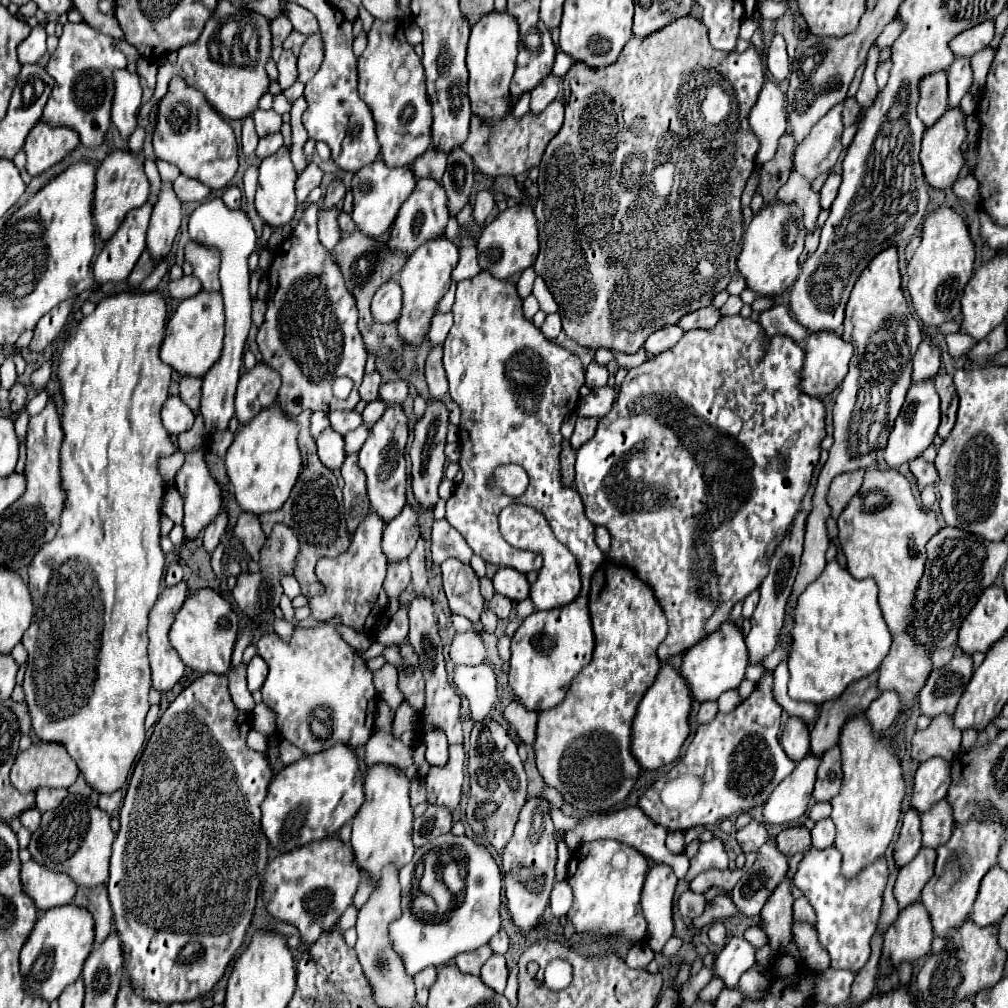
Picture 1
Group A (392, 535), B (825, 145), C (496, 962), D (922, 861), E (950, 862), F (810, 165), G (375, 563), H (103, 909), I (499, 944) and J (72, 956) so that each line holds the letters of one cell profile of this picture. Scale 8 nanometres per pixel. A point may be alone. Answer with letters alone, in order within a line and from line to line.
A
B F
C
D
E
G
H
I
J

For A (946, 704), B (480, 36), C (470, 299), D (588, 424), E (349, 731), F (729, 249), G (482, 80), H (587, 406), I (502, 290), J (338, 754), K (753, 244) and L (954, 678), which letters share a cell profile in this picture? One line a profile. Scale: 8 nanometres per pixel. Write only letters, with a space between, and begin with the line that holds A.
A L
B G
C I
D
E
F
H
J
K

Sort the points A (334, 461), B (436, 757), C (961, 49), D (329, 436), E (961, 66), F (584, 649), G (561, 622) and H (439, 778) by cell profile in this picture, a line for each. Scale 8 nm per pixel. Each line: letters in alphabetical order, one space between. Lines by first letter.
A D
B
C
E
F G
H

